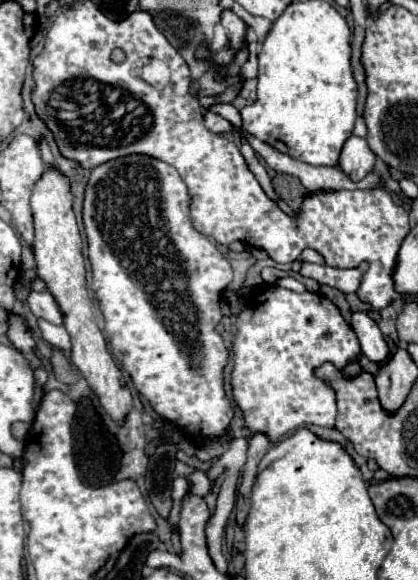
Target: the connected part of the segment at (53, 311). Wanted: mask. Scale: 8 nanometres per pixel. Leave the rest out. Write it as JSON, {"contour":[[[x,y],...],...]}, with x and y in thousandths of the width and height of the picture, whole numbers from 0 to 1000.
{"contour":[[[74,503],[65,514],[65,524],[89,548],[103,548],[136,562],[151,559],[151,541],[141,534],[141,524],[117,503]]]}

